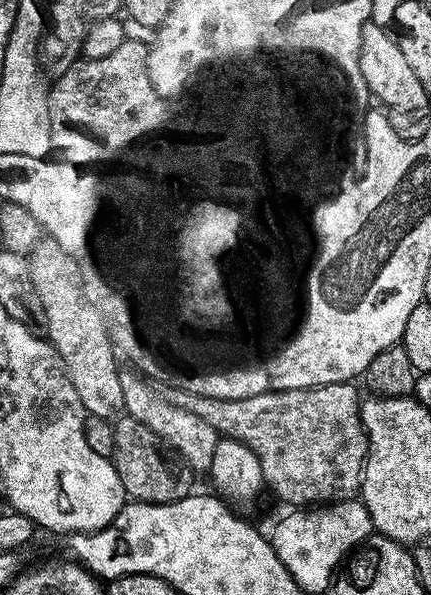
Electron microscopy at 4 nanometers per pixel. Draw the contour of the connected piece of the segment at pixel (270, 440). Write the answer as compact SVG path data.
M342 381L341 383L318 385L312 389L280 389L278 393L262 393L253 395L249 399L213 399L209 395L197 395L184 389L168 388L165 396L173 407L181 407L181 411L189 411L193 415L198 415L204 423L209 423L209 427L213 427L222 436L232 437L245 443L245 447L249 447L249 451L253 451L253 455L257 455L257 459L261 459L261 471L266 488L272 489L285 504L291 505L287 507L318 507L324 503L352 500L360 492L363 483L363 468L367 462L367 432L363 430L363 420L359 414L361 396L359 397L355 387L354 384Z

